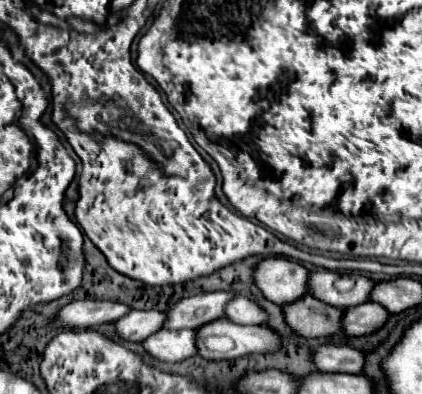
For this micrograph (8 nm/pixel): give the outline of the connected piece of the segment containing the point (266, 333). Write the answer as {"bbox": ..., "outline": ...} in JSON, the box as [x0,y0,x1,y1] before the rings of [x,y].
{"bbox":[196,319,280,361],"outline":[[[214,319],[202,327],[196,329],[196,351],[202,359],[208,361],[220,361],[220,359],[238,359],[250,353],[266,353],[280,347],[280,337],[262,325],[238,325],[230,319]]]}

